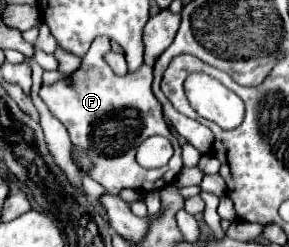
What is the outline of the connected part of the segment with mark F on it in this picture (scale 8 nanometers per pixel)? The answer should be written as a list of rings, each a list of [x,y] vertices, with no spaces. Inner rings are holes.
[[[104,36],[96,38],[82,60],[82,66],[68,80],[42,86],[40,98],[46,102],[52,116],[64,124],[72,144],[86,150],[94,160],[90,178],[102,184],[110,194],[118,194],[124,188],[144,192],[162,190],[172,184],[182,170],[182,148],[178,138],[172,140],[174,136],[162,116],[162,106],[152,94],[152,68],[144,64],[132,74],[118,76],[104,60],[106,52],[110,52],[110,40]],[[154,134],[166,136],[174,144],[174,156],[166,164],[166,170],[146,170],[136,162],[136,148],[146,136]]]

